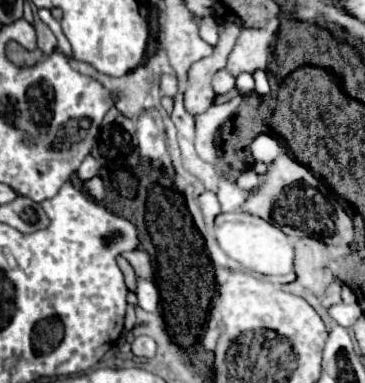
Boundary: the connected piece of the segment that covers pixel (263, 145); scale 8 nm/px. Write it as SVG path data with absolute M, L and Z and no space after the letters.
M260 134L252 142L252 156L258 162L270 164L270 162L274 162L274 156L278 156L278 152L282 152L282 146L280 146L280 142L272 134Z

